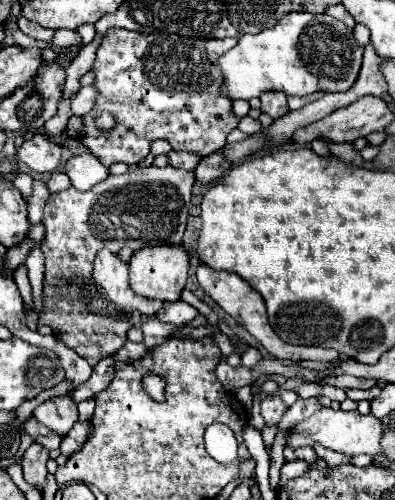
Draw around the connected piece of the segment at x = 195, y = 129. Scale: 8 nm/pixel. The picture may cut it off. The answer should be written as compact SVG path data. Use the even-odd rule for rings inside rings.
M110 28L106 32L106 36L102 36L102 42L96 50L96 60L94 60L94 66L90 68L90 72L94 72L94 88L98 92L96 96L96 102L94 102L94 108L92 112L88 112L86 116L82 116L82 122L84 122L84 130L80 134L80 142L94 154L100 158L102 164L114 164L114 162L126 162L126 164L138 164L142 158L148 156L150 152L150 144L158 138L164 138L170 142L170 146L174 150L188 150L188 152L196 152L200 156L208 156L208 154L214 154L218 150L222 150L226 146L226 136L236 128L238 124L238 118L232 114L232 100L228 96L222 96L220 94L220 82L222 82L222 74L220 74L220 68L218 68L218 58L230 50L234 44L238 42L238 38L222 38L222 40L196 40L196 38L186 38L186 36L178 36L178 34L140 34L140 32L130 32L130 30L124 30L124 28ZM102 110L108 110L114 114L116 118L116 126L112 130L98 130L94 126L94 118L102 112Z

